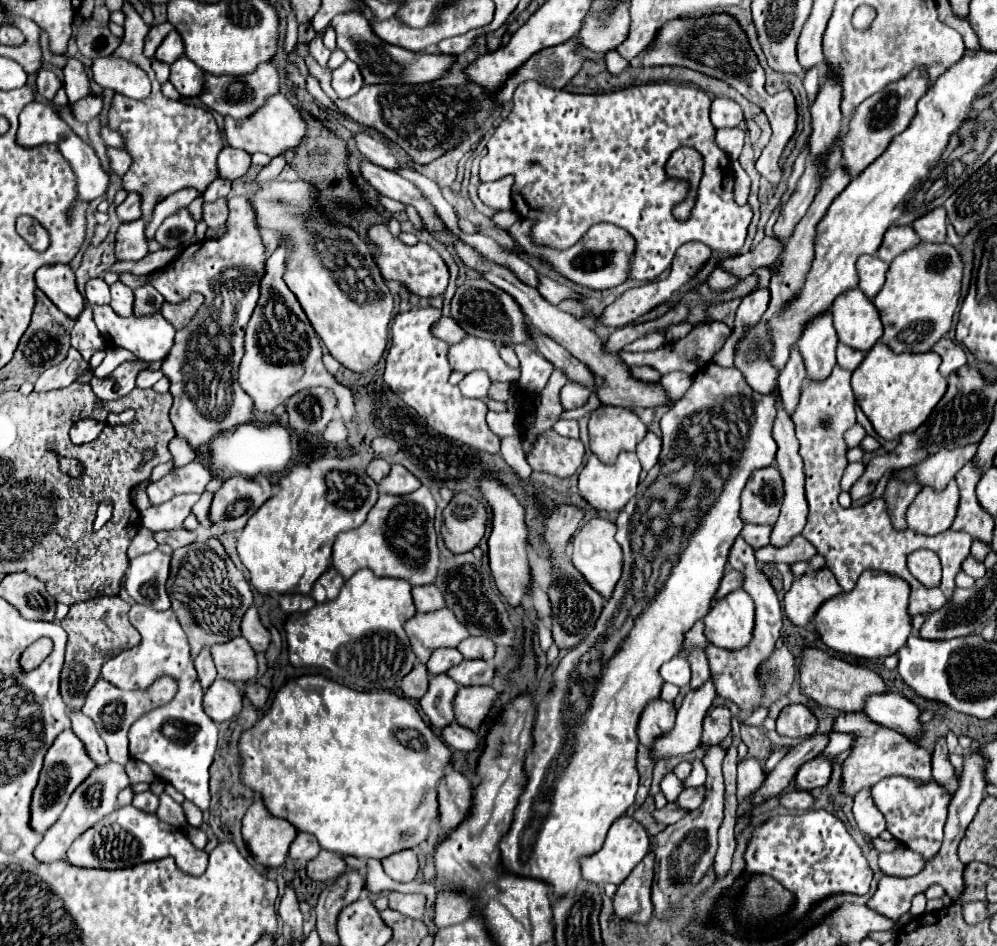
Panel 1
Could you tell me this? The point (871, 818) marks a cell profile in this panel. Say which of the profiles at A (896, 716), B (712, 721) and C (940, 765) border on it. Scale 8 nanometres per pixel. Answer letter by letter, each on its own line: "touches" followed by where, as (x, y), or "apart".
A: apart
B: apart
C: apart

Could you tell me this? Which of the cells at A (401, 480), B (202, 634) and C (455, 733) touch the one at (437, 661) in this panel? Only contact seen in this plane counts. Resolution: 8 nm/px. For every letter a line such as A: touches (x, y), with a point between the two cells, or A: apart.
A: apart
B: apart
C: apart

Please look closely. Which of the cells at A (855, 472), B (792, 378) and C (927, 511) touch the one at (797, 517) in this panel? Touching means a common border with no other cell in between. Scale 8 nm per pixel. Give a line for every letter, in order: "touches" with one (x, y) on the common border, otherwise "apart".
A: apart
B: touches (784, 409)
C: apart

